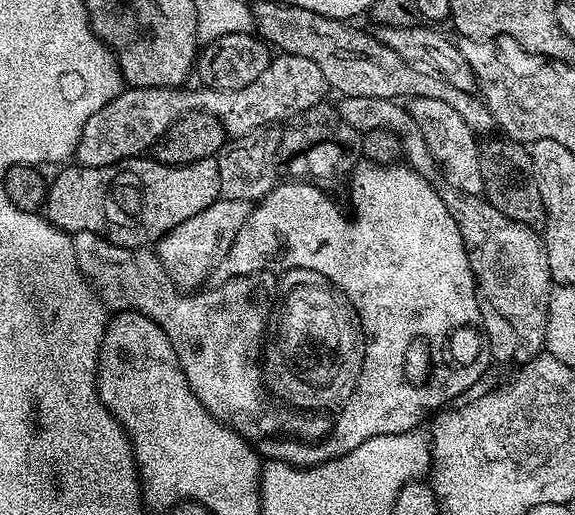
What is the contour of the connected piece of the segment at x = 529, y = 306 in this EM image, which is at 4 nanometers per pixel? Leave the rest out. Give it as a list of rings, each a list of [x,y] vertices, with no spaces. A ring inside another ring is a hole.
[[[414,128],[413,161],[411,167],[423,179],[435,187],[439,199],[447,203],[447,211],[459,227],[459,235],[471,263],[473,280],[477,282],[477,298],[481,305],[490,307],[502,320],[508,322],[514,331],[515,351],[518,355],[537,355],[545,349],[545,332],[549,314],[549,295],[554,288],[553,276],[549,274],[545,238],[534,226],[515,223],[507,219],[484,196],[476,197],[459,191],[445,178],[441,165],[431,155],[423,131]]]

